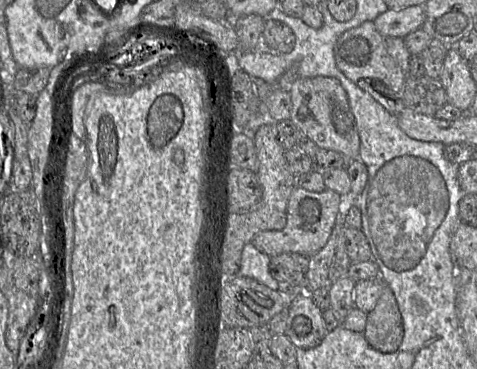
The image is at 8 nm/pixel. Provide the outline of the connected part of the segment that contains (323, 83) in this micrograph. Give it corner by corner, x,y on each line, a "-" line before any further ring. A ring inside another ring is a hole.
332,77
297,78
289,89
291,97
290,120
319,148
335,150
346,159
357,159
360,138
347,94
340,82

